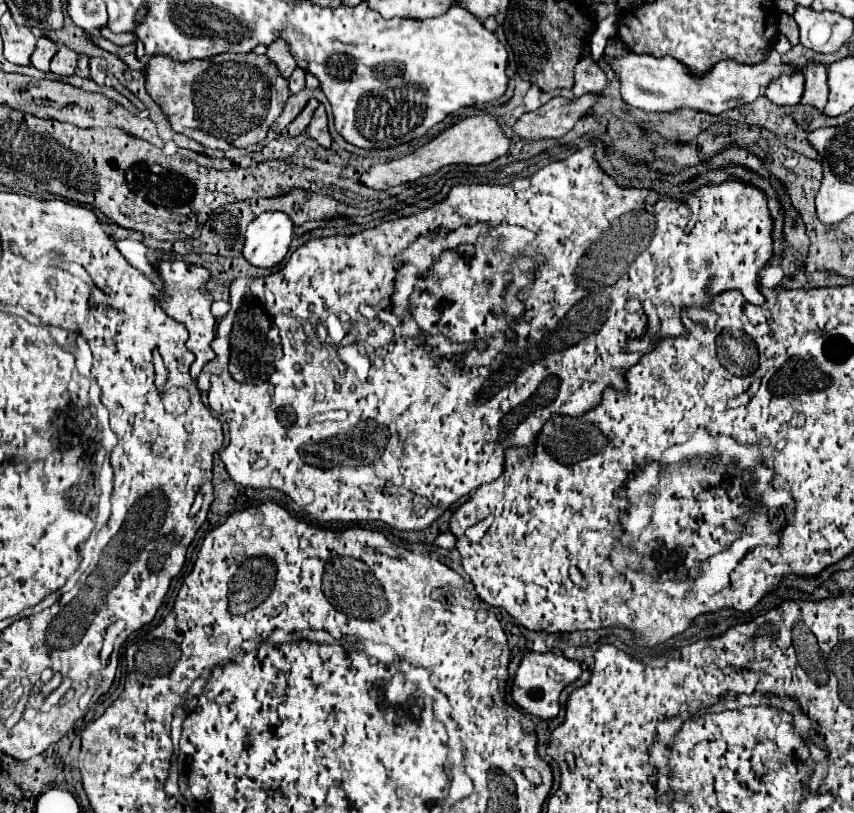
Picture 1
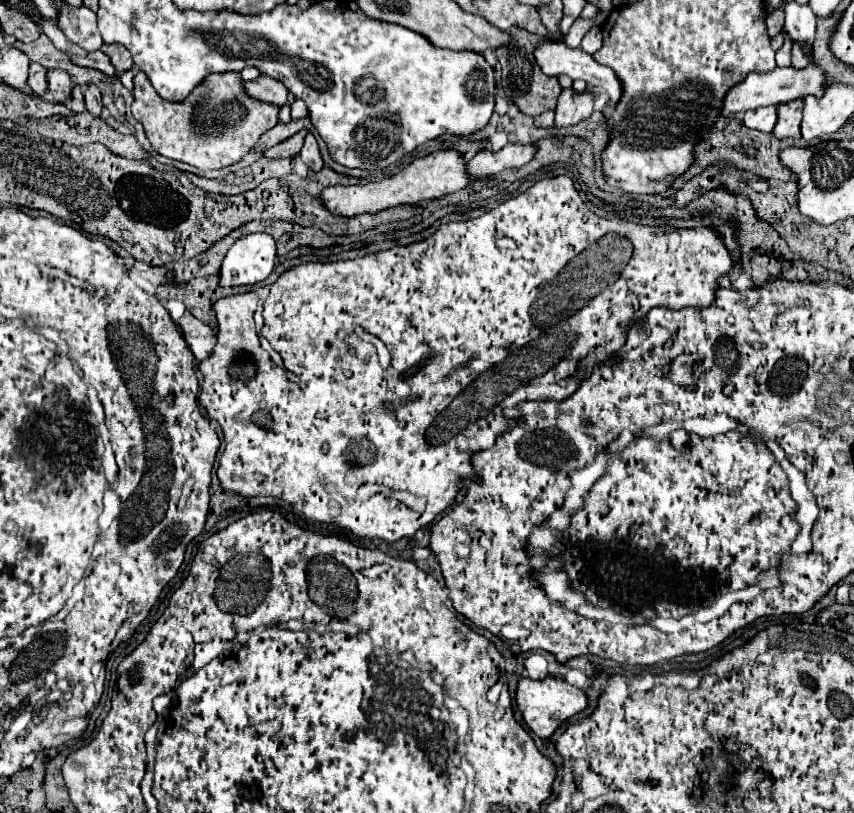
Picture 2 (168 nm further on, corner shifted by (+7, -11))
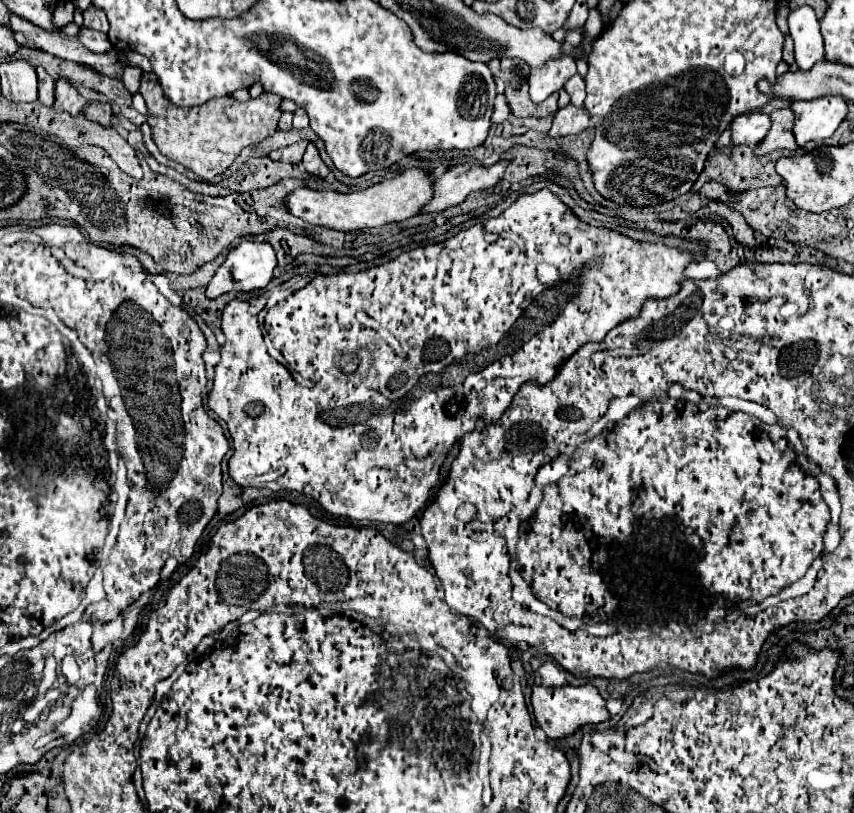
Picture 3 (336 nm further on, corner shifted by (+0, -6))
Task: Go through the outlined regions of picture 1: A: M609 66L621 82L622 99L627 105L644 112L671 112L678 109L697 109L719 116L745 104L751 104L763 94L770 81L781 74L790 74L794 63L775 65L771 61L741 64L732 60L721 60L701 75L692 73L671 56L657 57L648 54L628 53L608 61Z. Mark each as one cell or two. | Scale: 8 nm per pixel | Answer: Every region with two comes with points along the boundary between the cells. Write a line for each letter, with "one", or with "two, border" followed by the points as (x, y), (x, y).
A: one

